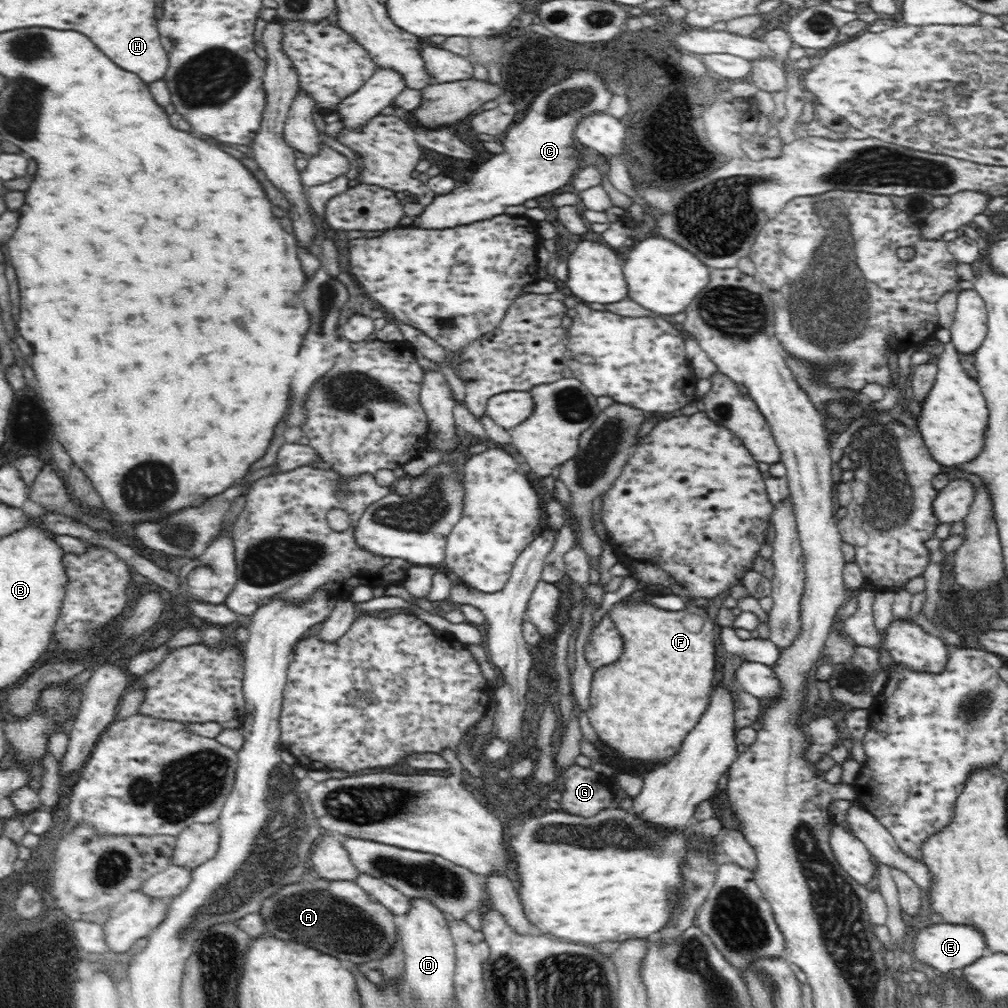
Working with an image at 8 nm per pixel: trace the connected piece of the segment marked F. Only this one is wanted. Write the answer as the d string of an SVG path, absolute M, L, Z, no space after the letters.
M635 590L628 596L630 599L620 600L611 606L608 616L611 618L614 625L622 635L624 641L624 654L610 666L602 666L602 668L595 669L592 682L590 684L590 708L588 708L587 716L589 723L594 727L598 738L612 750L616 752L620 758L626 760L638 760L640 764L657 764L660 760L670 758L678 749L685 735L693 726L700 720L702 713L708 706L708 691L712 688L712 680L714 680L714 672L716 672L716 646L714 646L714 634L716 634L716 626L714 622L704 622L701 619L689 616L687 610L684 611L668 611L656 608L651 604L645 602L644 590Z

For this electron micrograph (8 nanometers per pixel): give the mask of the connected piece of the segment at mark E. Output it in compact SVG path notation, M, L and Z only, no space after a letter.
M944 922L932 924L920 929L913 940L914 951L912 956L916 965L920 962L926 963L940 974L950 971L959 972L989 953L987 939L984 938L983 931L974 924Z

